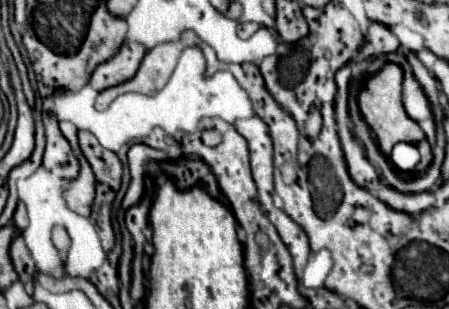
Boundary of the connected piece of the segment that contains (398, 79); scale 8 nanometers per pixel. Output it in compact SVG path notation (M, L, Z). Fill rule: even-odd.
M388 63L382 71L378 71L366 85L366 89L360 93L358 99L358 107L360 113L364 117L364 121L368 123L368 127L374 131L376 141L380 151L388 157L392 147L400 141L410 141L414 145L418 145L420 153L422 153L422 161L418 163L418 173L422 173L430 161L432 161L432 153L430 153L430 145L426 143L426 135L424 131L420 131L420 127L416 127L416 123L412 123L412 119L408 119L404 105L402 105L402 71L398 65Z

